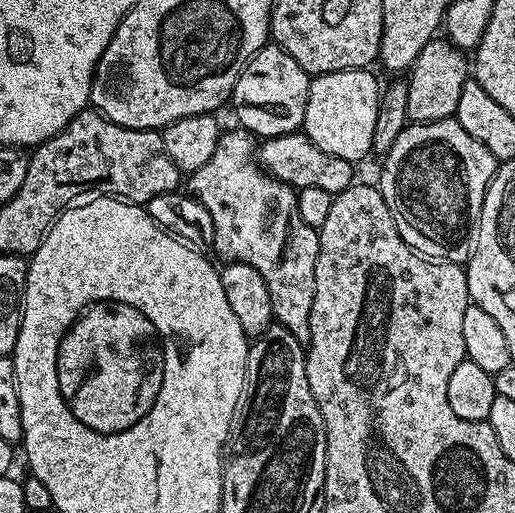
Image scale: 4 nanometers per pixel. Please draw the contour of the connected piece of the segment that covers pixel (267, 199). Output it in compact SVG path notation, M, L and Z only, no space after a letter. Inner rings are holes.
M226 128L222 132L219 143L215 147L214 153L211 154L211 159L207 159L207 163L203 163L203 167L199 167L199 171L188 174L188 192L199 203L203 203L203 207L207 207L207 212L211 215L211 223L215 223L215 239L213 240L212 252L214 254L218 253L223 259L222 262L242 261L251 267L255 267L255 271L259 271L259 275L263 275L263 283L267 283L267 291L271 291L271 303L273 304L273 315L276 324L287 327L287 331L291 331L291 335L295 335L295 339L299 339L301 345L308 346L311 339L311 303L315 299L315 259L319 255L319 232L316 229L307 227L307 223L303 223L303 219L299 219L297 195L293 186L284 185L282 181L277 181L270 173L261 168L259 164L259 145L253 134L247 129L232 128Z

